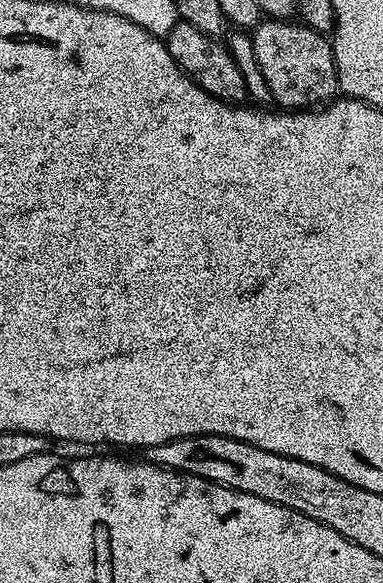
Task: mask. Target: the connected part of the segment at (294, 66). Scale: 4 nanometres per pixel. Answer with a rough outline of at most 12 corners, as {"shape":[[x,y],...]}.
{"shape":[[306,24],[255,25],[273,100],[306,111],[339,92],[331,42]]}

